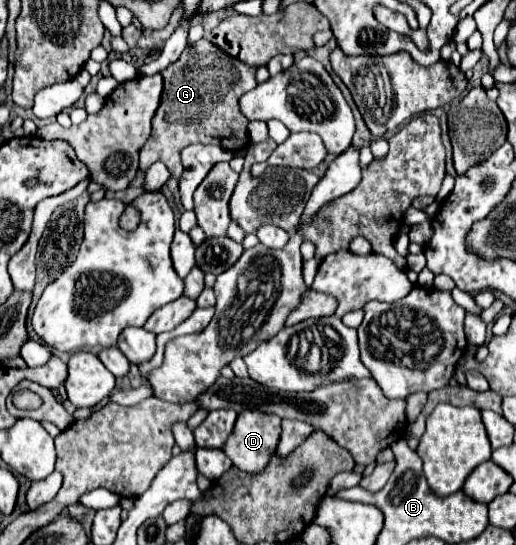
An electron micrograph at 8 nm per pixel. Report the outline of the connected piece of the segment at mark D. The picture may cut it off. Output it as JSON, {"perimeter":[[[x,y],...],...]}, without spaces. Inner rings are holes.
{"perimeter":[[[241,412],[237,416],[233,436],[229,436],[229,444],[225,444],[223,452],[239,470],[247,474],[259,474],[265,470],[271,456],[275,454],[279,434],[279,416],[261,412]]]}

